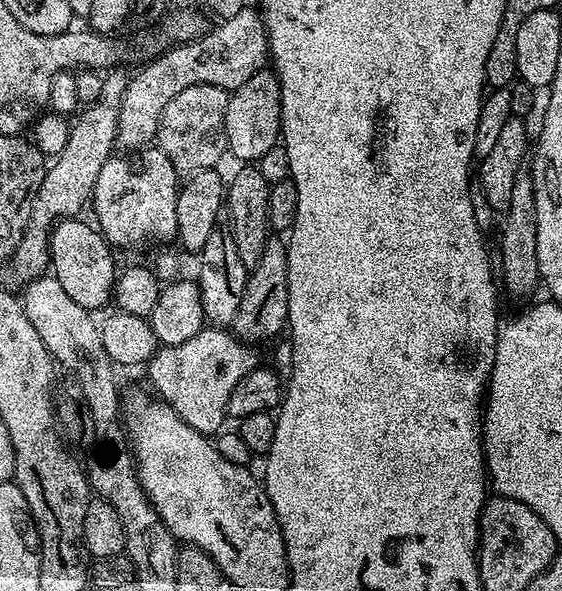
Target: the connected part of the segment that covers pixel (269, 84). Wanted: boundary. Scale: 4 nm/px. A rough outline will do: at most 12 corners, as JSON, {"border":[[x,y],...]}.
{"border":[[262,69],[231,91],[225,146],[256,161],[281,138],[281,83]]}

